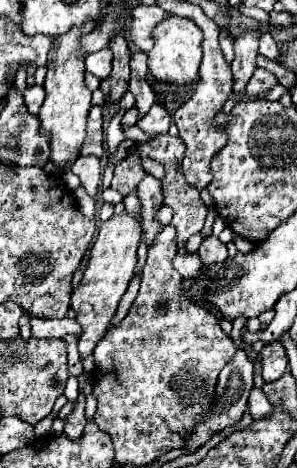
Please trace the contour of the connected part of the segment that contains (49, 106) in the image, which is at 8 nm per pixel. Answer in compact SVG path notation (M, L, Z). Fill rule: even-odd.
M85 22L81 28L69 30L69 34L57 36L57 46L49 50L49 66L45 78L45 102L39 112L41 120L41 134L51 138L51 162L59 168L69 168L75 158L79 156L81 144L85 140L85 122L91 108L91 90L87 90L83 76L85 76L85 56L81 54L81 34L89 34L95 30L97 22Z

